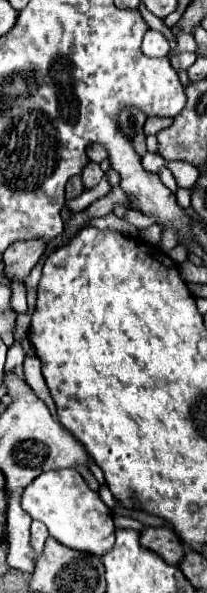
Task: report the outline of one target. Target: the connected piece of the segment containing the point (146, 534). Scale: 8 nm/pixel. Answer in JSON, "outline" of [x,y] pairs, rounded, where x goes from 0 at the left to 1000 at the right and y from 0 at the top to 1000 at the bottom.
{"outline":[[[700,889],[681,895],[681,919],[816,953],[855,953],[884,939],[884,919],[826,889]]]}

